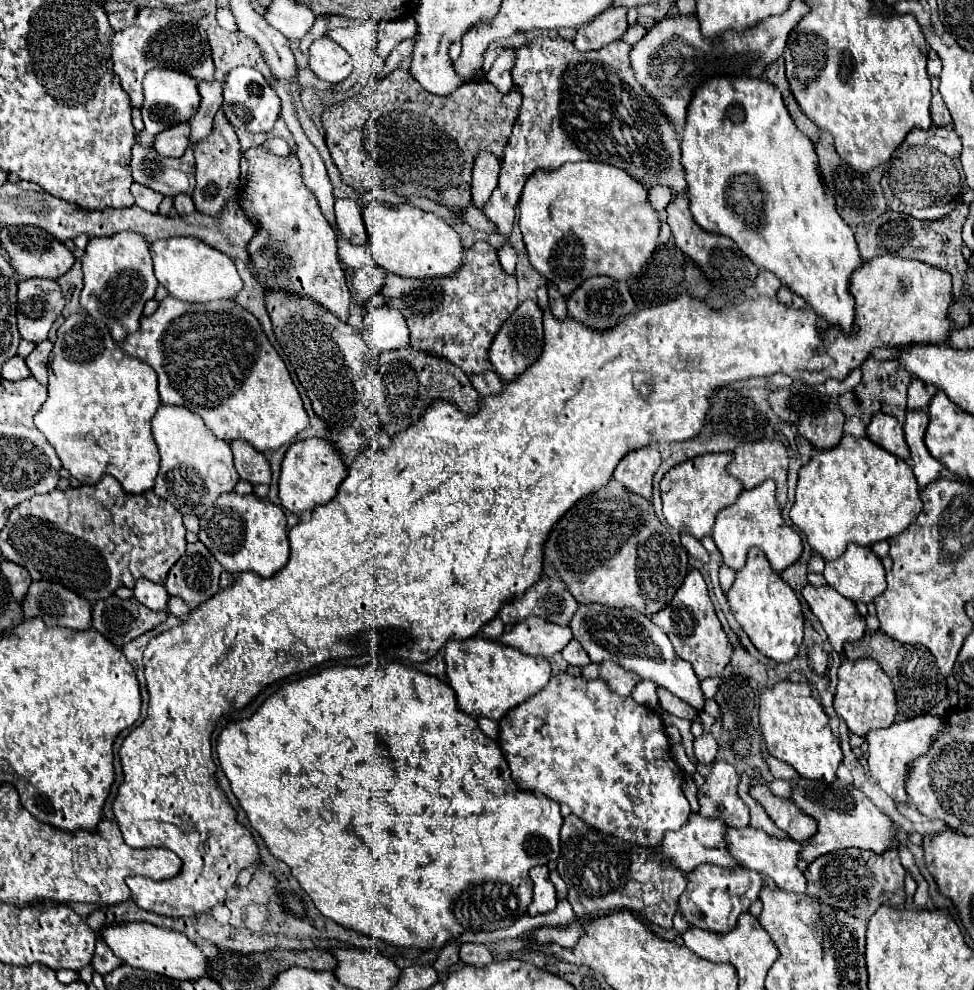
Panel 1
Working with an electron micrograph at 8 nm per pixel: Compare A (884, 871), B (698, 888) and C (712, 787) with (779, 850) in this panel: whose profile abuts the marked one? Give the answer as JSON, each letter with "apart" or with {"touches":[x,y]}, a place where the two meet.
{"A":{"touches":[806,881]},"B":{"touches":[751,869]},"C":{"touches":[737,827]}}

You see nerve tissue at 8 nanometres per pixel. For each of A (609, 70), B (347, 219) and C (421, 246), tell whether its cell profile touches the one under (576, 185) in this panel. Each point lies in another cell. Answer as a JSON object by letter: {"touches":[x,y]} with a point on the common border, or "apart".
{"A":{"touches":[579,161]},"B":"apart","C":"apart"}

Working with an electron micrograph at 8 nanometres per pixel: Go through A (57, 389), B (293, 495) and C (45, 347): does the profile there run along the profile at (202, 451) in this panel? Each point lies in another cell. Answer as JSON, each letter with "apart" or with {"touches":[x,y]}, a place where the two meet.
{"A":{"touches":[155,444]},"B":"apart","C":"apart"}

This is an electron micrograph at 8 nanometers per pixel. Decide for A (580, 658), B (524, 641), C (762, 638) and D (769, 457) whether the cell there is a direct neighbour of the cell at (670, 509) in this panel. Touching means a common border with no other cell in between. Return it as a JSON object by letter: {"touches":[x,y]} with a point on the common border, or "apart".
{"A":"apart","B":"apart","C":"apart","D":{"touches":[731,475]}}

